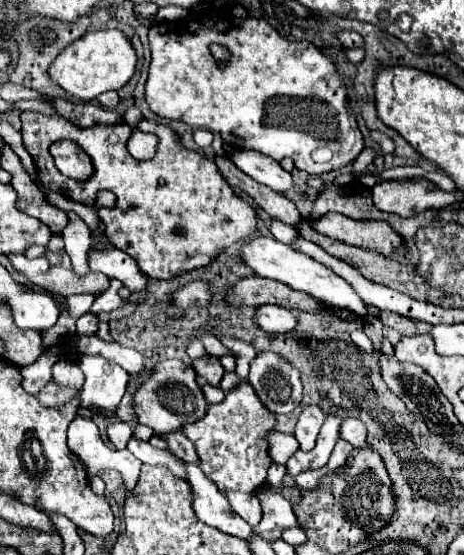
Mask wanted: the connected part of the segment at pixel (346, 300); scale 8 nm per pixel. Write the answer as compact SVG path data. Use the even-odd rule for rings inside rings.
M256 237L254 243L250 245L242 245L240 249L240 259L260 277L268 277L268 279L276 279L276 281L282 281L286 285L290 285L292 289L298 289L298 291L306 291L310 293L312 297L316 299L322 299L326 301L328 305L336 307L336 309L346 309L358 317L364 317L366 315L366 305L362 303L362 299L354 293L354 289L342 279L338 277L332 269L328 269L326 265L318 263L316 259L312 259L310 255L302 253L302 251L296 251L288 245L282 245L280 241L276 239L270 239L270 237Z

